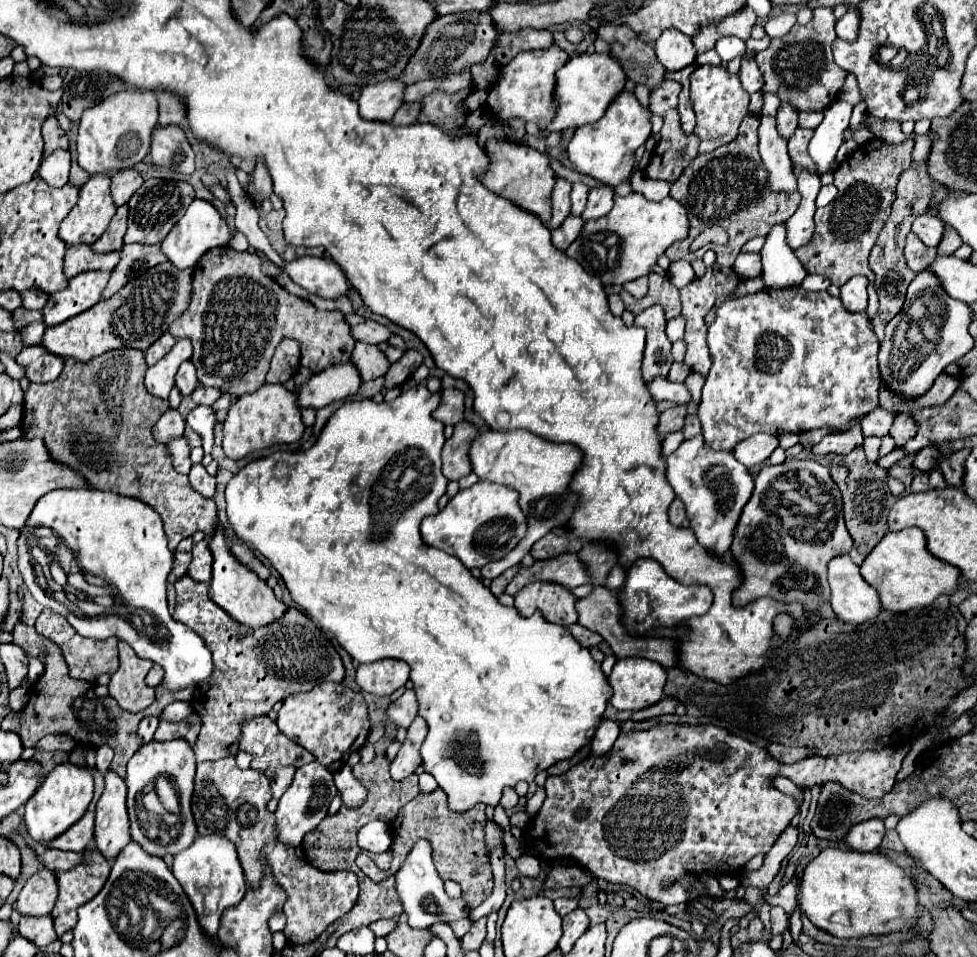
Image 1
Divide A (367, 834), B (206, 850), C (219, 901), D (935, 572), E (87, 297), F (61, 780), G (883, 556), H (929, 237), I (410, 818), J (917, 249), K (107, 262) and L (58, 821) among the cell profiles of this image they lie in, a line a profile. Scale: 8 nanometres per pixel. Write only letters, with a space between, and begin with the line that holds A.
A
B C
D G
E
F L
H
I
J
K

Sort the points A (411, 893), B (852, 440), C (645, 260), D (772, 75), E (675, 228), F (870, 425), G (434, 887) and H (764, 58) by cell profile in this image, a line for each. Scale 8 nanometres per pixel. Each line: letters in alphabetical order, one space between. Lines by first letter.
A G
B
C E
D H
F

